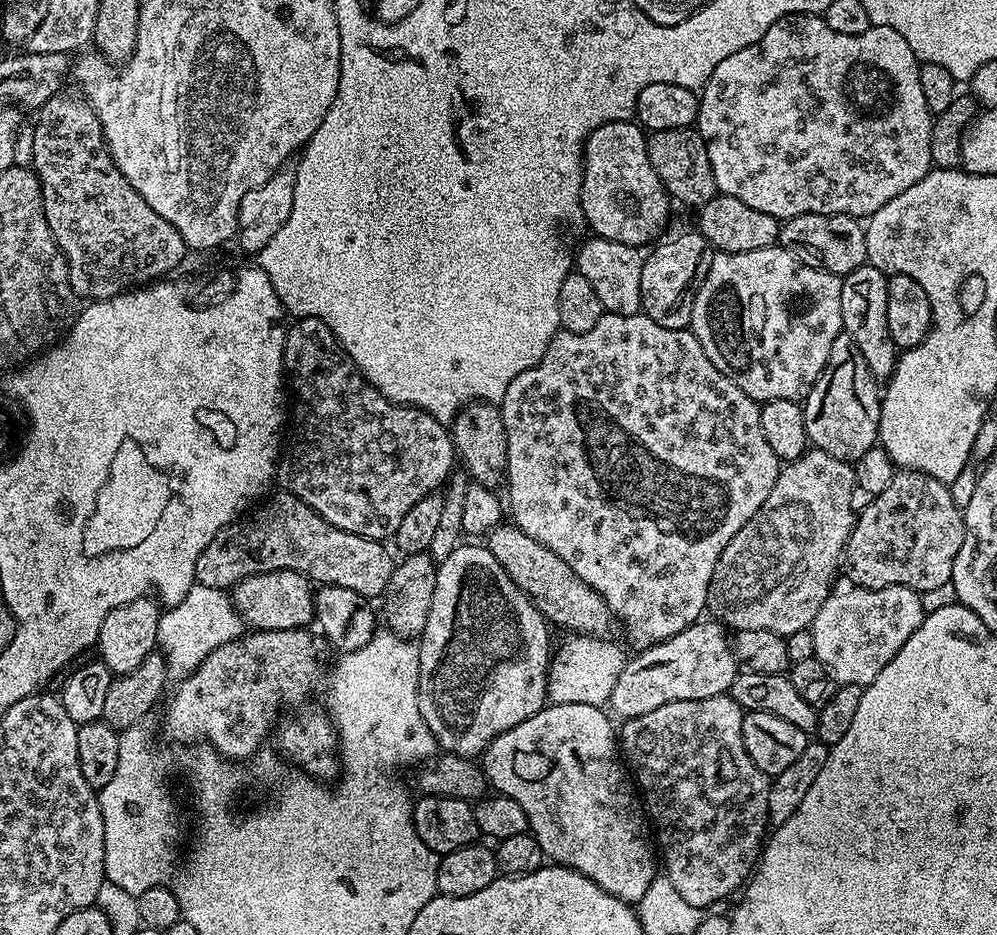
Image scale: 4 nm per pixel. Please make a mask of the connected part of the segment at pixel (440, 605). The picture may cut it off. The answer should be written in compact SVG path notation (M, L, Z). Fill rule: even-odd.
M461 543L450 558L439 561L429 617L418 640L420 677L416 687L418 710L430 726L437 745L454 756L476 758L489 742L506 730L526 722L546 707L550 650L544 639L550 625L528 595L502 570L486 546Z

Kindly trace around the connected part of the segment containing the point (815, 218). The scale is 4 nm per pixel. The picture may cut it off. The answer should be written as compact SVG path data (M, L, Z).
M798 214L780 226L779 247L785 248L806 266L843 278L866 263L864 224L855 216L838 214Z

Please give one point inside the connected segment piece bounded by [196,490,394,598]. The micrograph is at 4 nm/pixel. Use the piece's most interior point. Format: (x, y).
(284, 534)

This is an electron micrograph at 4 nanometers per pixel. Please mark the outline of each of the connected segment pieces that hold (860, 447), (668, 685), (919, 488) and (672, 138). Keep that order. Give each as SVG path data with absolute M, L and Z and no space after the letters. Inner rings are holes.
M841 331L838 338L834 338L834 346L830 346L830 358L826 358L822 374L818 374L814 386L802 401L809 445L855 465L866 450L877 447L881 395L876 377L870 366L866 366L866 358L862 358L858 346L854 346L854 338Z
M719 622L704 623L694 623L662 644L653 644L651 648L637 651L636 657L632 656L627 661L622 674L618 677L618 682L615 683L614 692L608 700L611 711L613 713L616 711L624 720L633 720L650 714L650 710L658 710L658 706L666 706L666 702L705 700L711 696L725 695L731 689L738 671L736 653L730 643L729 633L723 624Z
M897 471L890 486L886 486L882 494L871 497L864 509L859 509L842 557L843 567L848 567L847 579L859 588L906 586L921 594L936 592L943 584L945 587L952 579L954 558L958 558L958 550L962 550L964 537L964 513L961 505L956 505L952 491L949 485L930 478L925 472Z
M695 127L651 133L648 136L648 153L662 186L675 203L677 200L680 204L689 204L692 210L698 210L718 195L710 154L706 154L706 142Z

